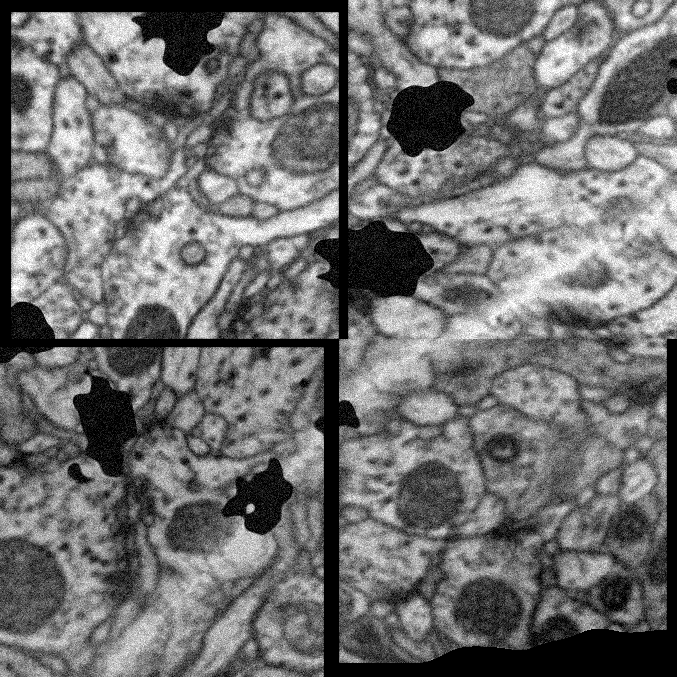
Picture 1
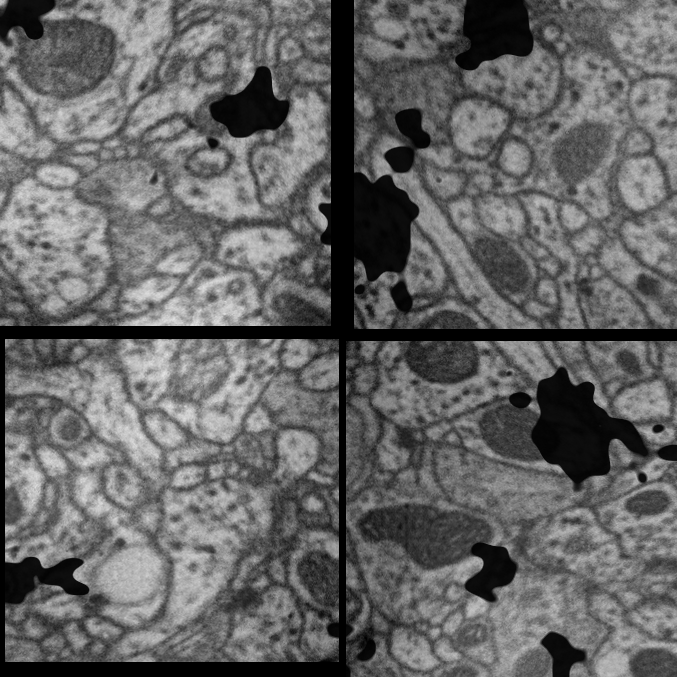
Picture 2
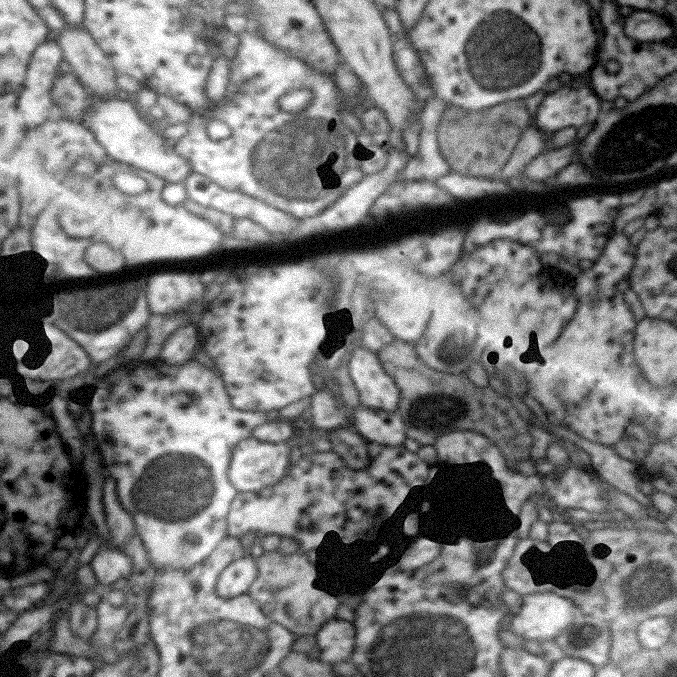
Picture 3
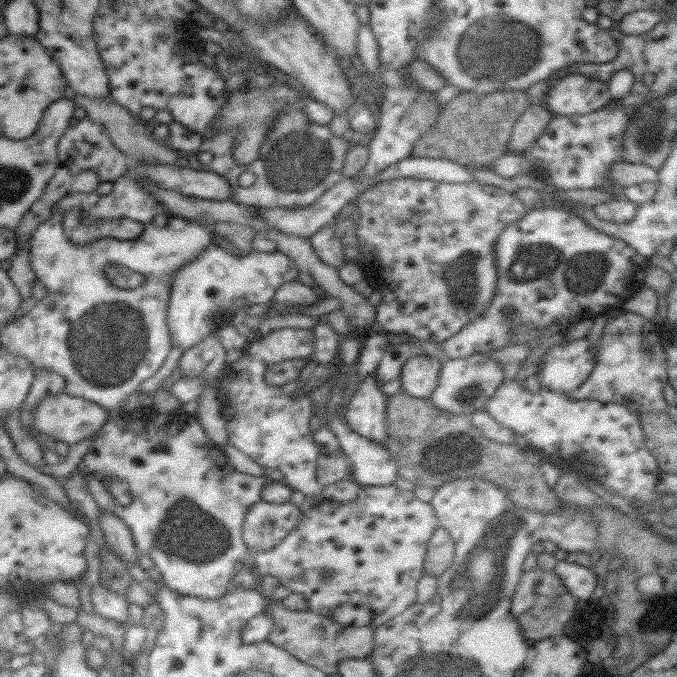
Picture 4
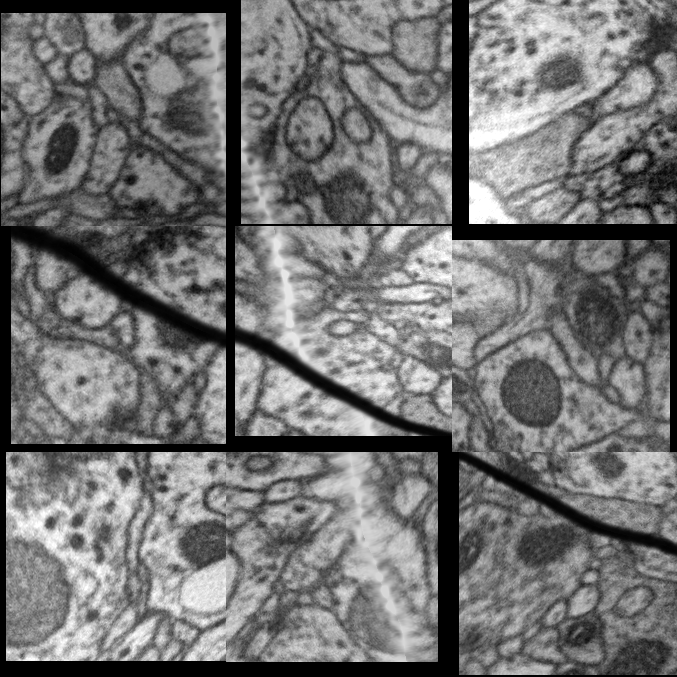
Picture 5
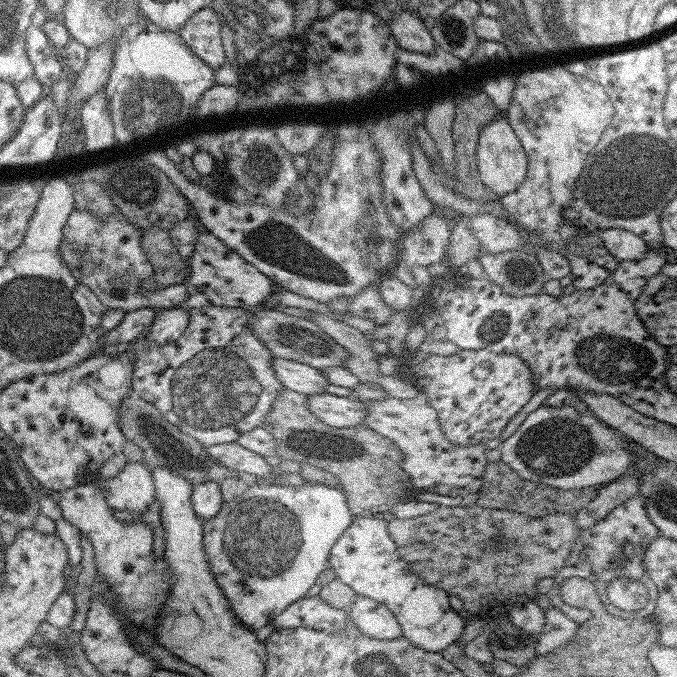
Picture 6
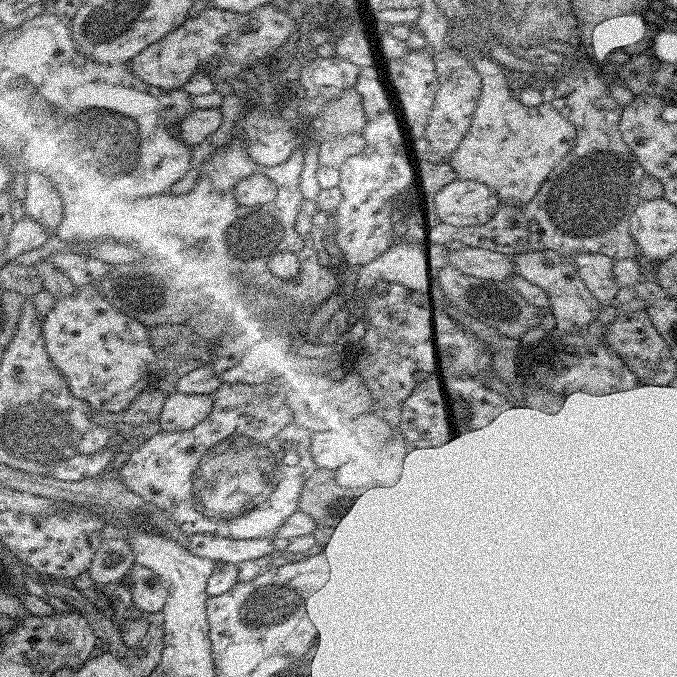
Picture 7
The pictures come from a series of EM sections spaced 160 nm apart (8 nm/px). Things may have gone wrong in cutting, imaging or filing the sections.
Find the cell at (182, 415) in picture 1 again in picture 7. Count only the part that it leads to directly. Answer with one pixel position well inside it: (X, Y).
(204, 545)

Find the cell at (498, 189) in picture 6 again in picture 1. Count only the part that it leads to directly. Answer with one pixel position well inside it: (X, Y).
(558, 61)

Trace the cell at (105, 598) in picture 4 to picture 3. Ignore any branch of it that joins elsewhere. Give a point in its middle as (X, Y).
(110, 566)

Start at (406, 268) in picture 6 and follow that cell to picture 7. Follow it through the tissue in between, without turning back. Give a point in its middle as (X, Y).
(403, 262)

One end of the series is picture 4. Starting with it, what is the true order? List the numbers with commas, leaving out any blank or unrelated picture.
4, 3, 1, 5, 2, 7, 6

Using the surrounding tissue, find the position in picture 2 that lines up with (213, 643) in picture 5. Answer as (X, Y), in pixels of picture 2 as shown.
(127, 638)

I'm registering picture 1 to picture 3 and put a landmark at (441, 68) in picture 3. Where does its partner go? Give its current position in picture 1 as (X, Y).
(443, 28)

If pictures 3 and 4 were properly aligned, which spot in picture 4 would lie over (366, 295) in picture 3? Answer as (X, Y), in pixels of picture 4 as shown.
(365, 354)

